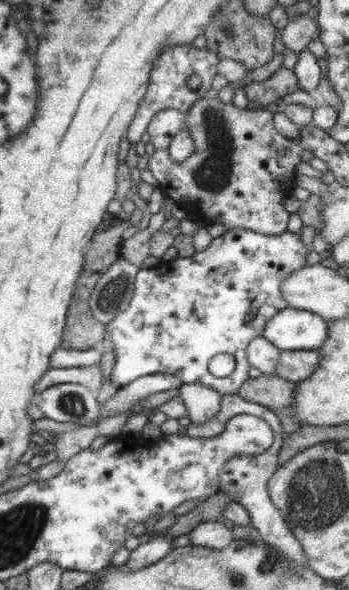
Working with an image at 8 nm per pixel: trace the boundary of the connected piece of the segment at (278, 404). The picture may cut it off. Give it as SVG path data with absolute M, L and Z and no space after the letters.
M274 374L248 377L237 390L238 396L271 410L280 420L284 435L300 430L302 422L294 418L292 393L296 383L278 378Z

